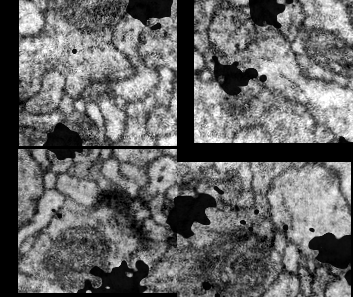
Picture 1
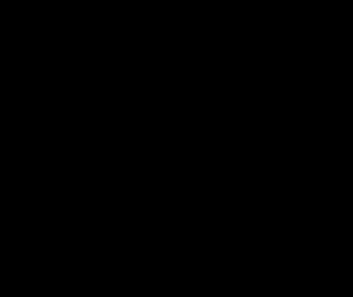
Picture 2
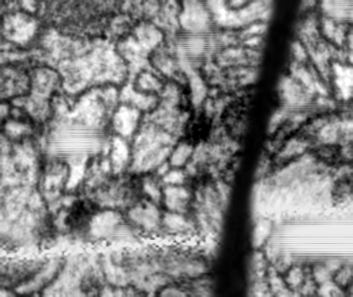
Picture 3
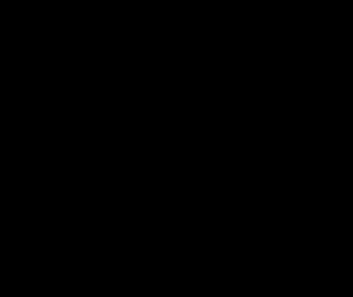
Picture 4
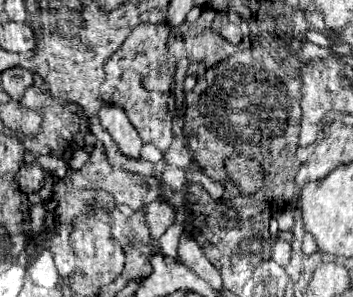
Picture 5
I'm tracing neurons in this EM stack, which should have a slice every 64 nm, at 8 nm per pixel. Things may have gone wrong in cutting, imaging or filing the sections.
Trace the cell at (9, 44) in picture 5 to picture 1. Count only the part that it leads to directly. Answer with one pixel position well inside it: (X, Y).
(24, 19)

